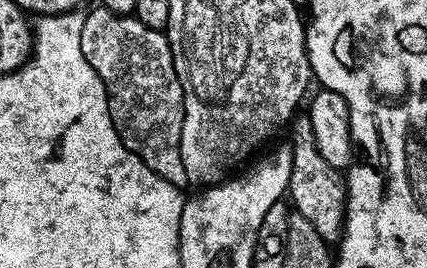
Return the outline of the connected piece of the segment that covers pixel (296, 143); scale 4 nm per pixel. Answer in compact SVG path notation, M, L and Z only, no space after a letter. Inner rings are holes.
M300 123L291 133L291 170L287 193L294 212L299 213L329 243L338 242L343 236L343 216L347 210L347 187L340 170L329 167L325 159L321 159L321 151L317 151L317 139L313 139L310 125Z

